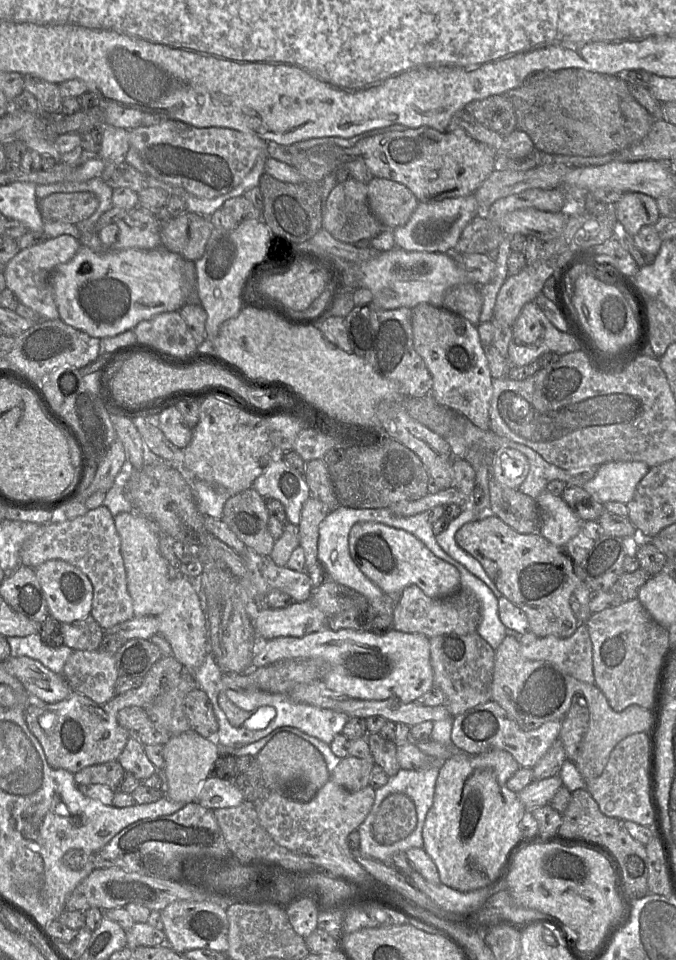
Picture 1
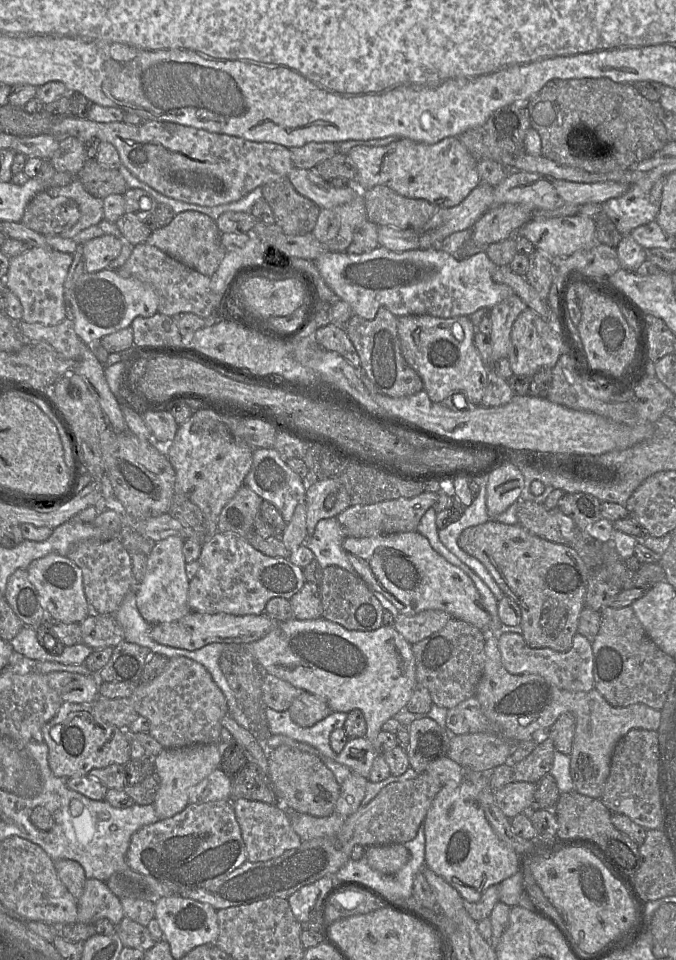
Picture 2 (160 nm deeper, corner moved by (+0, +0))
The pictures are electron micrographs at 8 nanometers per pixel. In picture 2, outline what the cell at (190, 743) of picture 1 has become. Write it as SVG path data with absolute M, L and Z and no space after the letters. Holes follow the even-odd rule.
M196 744L187 747L163 749L153 763L160 777L156 791L154 807L159 820L164 820L182 812L189 804L189 795L193 787L220 767L221 754L218 744Z

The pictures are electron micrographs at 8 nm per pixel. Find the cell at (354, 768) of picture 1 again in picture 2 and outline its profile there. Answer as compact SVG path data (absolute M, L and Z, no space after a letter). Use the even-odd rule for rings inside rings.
M291 618L281 621L263 638L246 644L264 674L274 675L293 686L323 699L332 712L349 713L360 709L365 717L365 738L378 753L377 737L383 724L406 708L417 684L416 661L409 643L394 626L381 626L374 631L349 630L342 625L325 619L299 620Z

